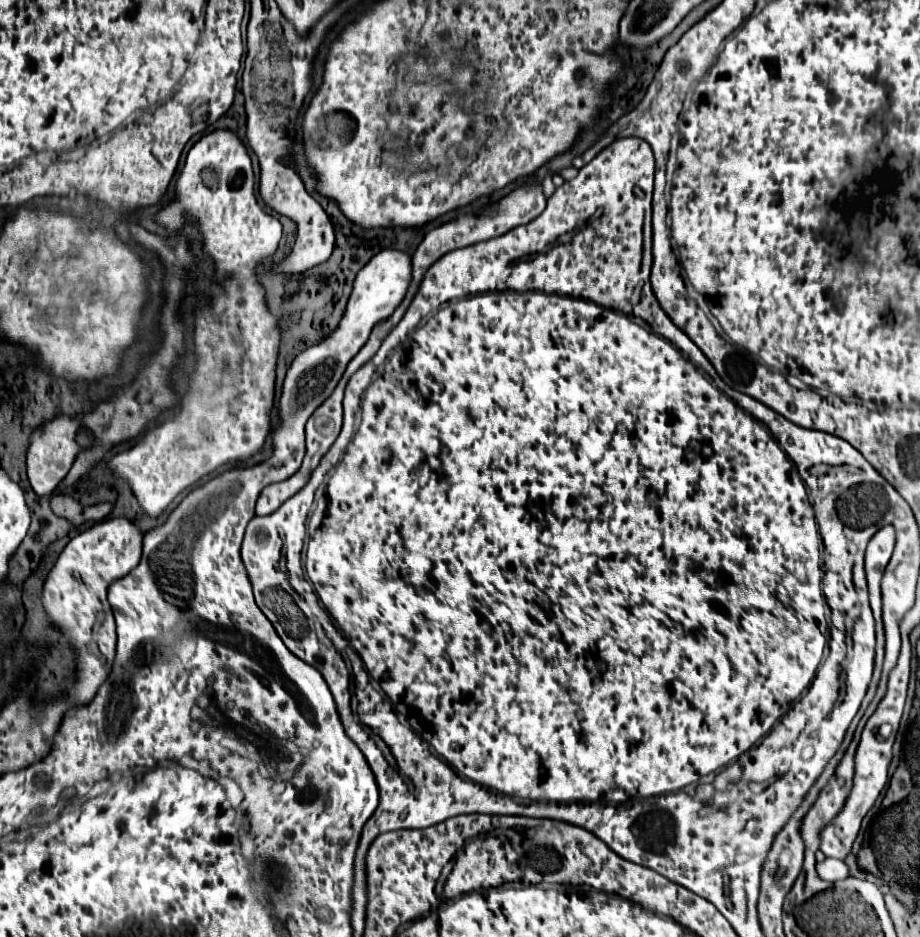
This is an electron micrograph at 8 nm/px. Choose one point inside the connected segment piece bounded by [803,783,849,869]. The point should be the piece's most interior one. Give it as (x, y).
(827, 807)

